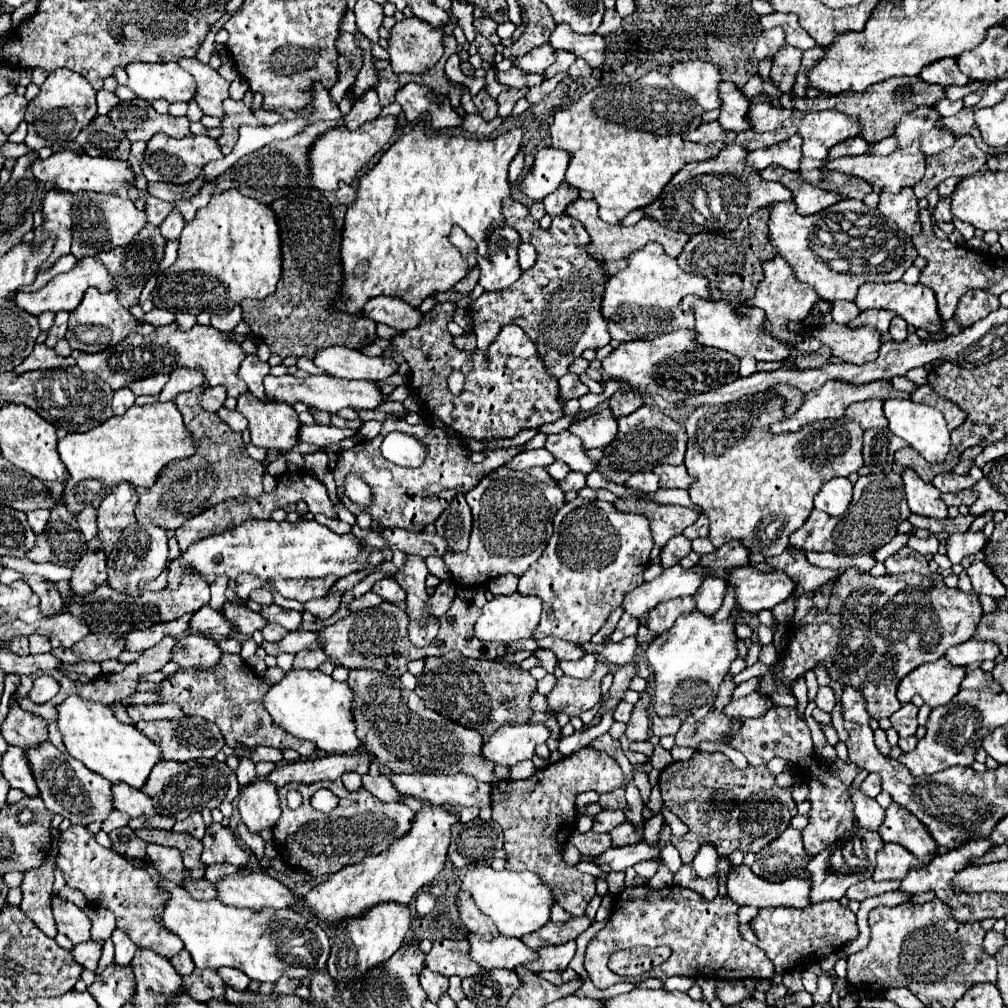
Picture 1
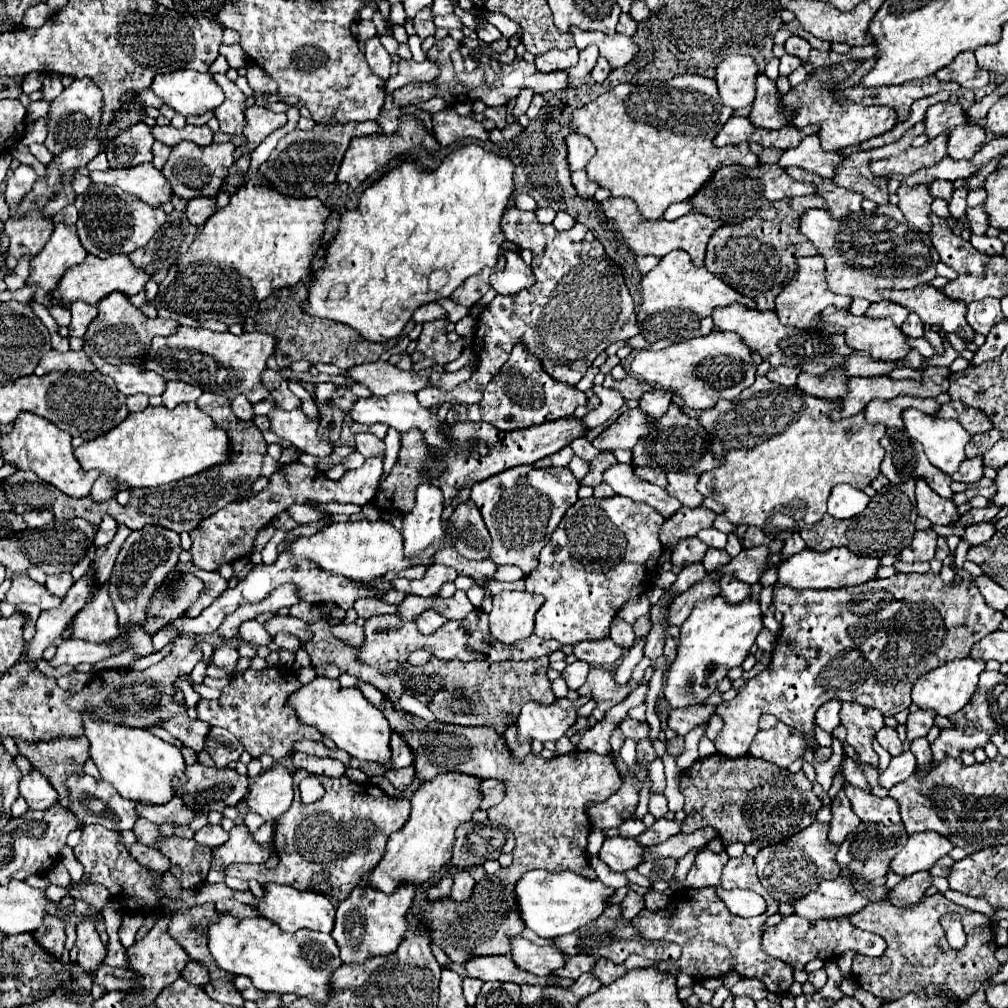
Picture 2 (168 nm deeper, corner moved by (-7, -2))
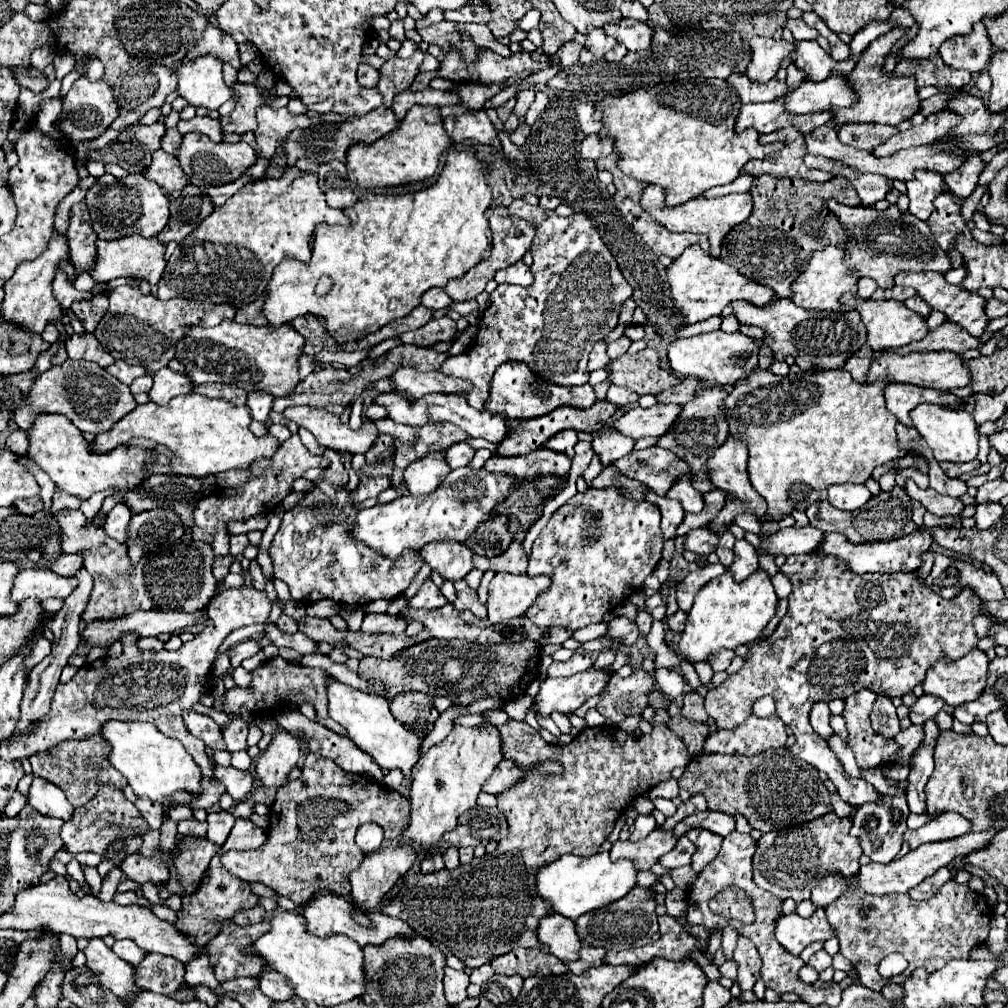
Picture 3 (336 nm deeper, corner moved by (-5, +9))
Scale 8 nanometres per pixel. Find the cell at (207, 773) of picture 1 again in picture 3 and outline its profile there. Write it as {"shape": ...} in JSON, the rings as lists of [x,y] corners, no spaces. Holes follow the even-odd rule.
{"shape":[[[214,766],[214,780],[218,780],[220,784],[226,786],[226,792],[236,800],[246,800],[246,796],[250,794],[252,786],[254,786],[254,776],[250,770],[236,770],[234,766]]]}

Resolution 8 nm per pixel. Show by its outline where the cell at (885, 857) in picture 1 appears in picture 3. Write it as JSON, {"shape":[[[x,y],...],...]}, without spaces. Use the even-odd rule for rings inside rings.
{"shape":[[[944,812],[942,816],[932,818],[928,824],[924,824],[918,830],[906,830],[904,842],[910,848],[918,848],[926,842],[952,840],[952,838],[964,836],[966,832],[970,832],[970,824],[966,824],[966,820],[962,820],[962,816],[958,816],[954,812]]]}

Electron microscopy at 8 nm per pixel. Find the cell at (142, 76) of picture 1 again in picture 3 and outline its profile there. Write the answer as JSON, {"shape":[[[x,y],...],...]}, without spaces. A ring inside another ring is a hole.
{"shape":[[[198,56],[176,68],[178,88],[176,92],[188,100],[190,106],[204,106],[218,110],[232,98],[230,88],[222,78],[222,64],[214,56]]]}

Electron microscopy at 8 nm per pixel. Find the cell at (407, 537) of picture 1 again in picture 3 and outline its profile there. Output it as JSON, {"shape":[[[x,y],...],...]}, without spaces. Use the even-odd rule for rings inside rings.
{"shape":[[[518,536],[518,540],[514,544],[510,544],[510,548],[502,554],[502,556],[494,556],[494,558],[486,558],[486,556],[474,556],[472,562],[478,570],[486,572],[510,572],[510,574],[524,574],[526,566],[528,566],[528,558],[522,550],[522,540],[524,536]]]}

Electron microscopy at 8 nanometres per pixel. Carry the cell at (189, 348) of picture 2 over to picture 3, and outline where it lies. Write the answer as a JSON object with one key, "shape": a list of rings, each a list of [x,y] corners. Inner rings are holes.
{"shape":[[[222,320],[214,328],[186,326],[184,338],[176,342],[176,352],[178,360],[182,362],[194,384],[236,384],[246,392],[264,390],[272,396],[286,396],[298,384],[296,362],[302,354],[302,346],[304,338],[288,324],[268,328],[238,324],[234,320]]]}

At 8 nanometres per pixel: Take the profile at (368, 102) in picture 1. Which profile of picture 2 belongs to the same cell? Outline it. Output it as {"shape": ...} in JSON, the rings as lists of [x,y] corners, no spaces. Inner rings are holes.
{"shape":[[[388,95],[388,97],[386,97],[386,103],[384,103],[384,109],[382,109],[380,117],[378,117],[378,123],[380,123],[380,127],[382,127],[384,133],[396,133],[398,121],[400,121],[400,117],[402,117],[400,109],[402,109],[402,107],[398,107],[398,105],[392,101],[392,97]]]}

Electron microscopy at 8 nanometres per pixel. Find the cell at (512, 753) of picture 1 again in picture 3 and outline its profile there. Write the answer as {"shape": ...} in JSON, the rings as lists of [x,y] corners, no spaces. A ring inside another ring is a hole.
{"shape":[[[588,668],[570,678],[546,678],[540,692],[534,696],[536,716],[550,718],[552,712],[574,712],[604,688],[608,676],[610,674],[604,670]]]}

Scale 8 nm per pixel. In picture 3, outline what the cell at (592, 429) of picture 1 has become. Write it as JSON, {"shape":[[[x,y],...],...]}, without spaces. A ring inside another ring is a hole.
{"shape":[[[656,404],[652,408],[632,408],[624,416],[620,416],[612,428],[630,438],[642,436],[662,436],[666,428],[676,420],[680,406],[676,404]]]}

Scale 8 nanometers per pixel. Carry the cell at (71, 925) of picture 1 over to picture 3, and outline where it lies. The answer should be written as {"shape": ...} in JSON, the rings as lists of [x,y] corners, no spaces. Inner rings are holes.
{"shape":[[[102,938],[88,940],[86,946],[86,966],[94,972],[100,972],[100,984],[108,988],[118,998],[130,996],[130,992],[138,992],[140,988],[134,986],[134,968],[120,960]]]}

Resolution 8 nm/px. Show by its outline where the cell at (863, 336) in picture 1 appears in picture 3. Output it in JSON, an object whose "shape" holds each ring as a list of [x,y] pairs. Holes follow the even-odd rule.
{"shape":[[[860,300],[856,310],[862,316],[862,322],[866,326],[866,342],[870,344],[872,350],[906,346],[910,342],[922,340],[928,332],[926,320],[922,316],[918,316],[916,312],[908,310],[902,302],[896,302],[896,300]]]}

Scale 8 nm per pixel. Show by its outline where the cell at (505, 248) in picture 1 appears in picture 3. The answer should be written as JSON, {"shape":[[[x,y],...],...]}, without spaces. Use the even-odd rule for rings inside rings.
{"shape":[[[516,262],[516,264],[512,264],[512,266],[504,268],[504,270],[498,270],[498,272],[496,272],[496,276],[494,276],[494,280],[496,280],[498,284],[506,282],[506,284],[530,286],[530,284],[532,284],[532,280],[534,280],[534,276],[532,276],[530,268],[528,268],[524,262]]]}

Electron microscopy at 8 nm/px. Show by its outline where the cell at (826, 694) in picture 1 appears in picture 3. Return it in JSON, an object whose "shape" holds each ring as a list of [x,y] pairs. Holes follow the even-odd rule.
{"shape":[[[816,702],[812,712],[810,712],[810,724],[812,728],[826,740],[832,734],[830,728],[830,708],[826,702]]]}

